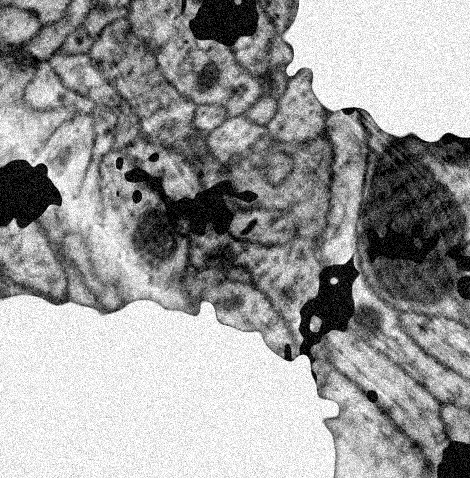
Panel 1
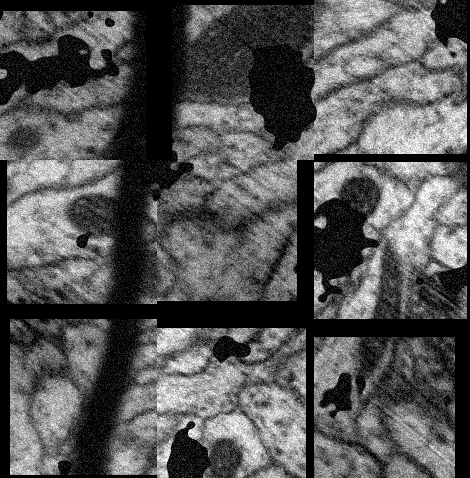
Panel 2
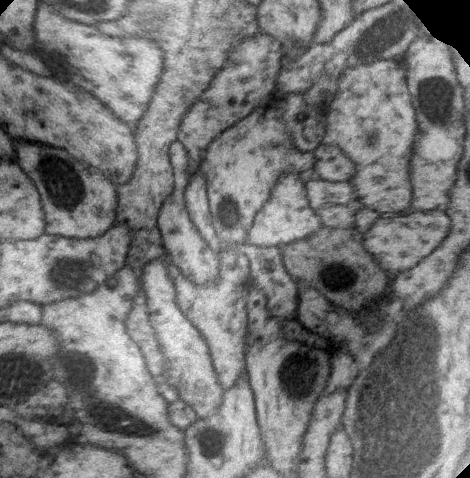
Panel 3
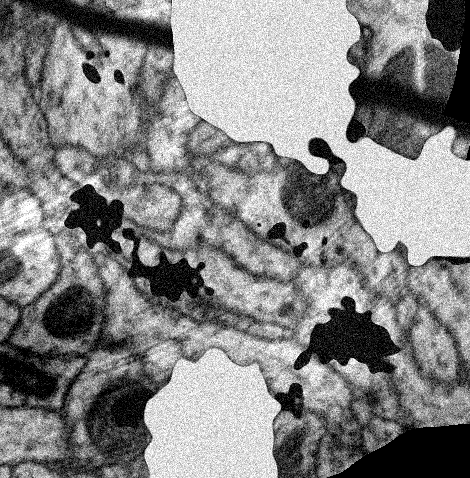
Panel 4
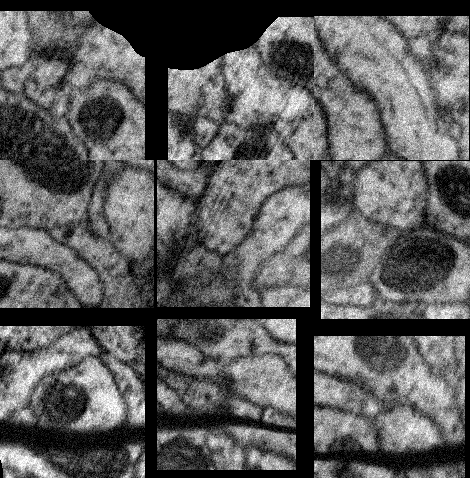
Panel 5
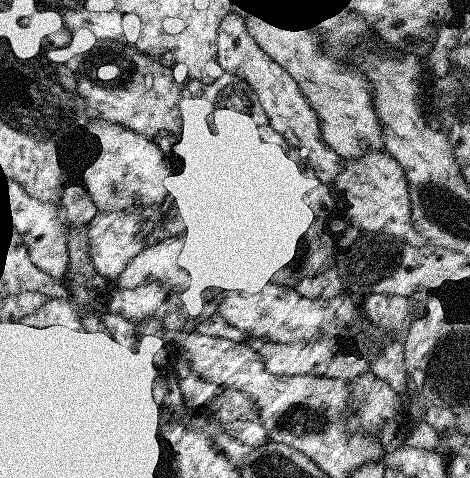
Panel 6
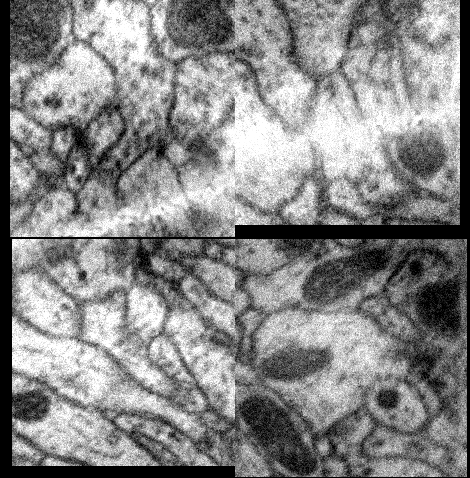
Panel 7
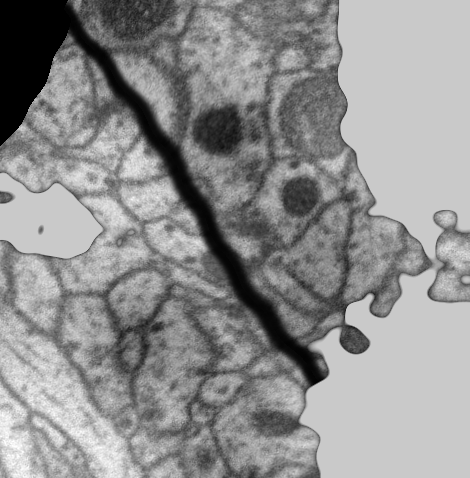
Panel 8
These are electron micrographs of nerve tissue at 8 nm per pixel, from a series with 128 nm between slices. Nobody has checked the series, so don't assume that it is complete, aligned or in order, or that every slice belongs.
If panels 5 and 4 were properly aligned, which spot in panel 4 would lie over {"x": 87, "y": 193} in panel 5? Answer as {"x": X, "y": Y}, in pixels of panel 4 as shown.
{"x": 18, "y": 51}

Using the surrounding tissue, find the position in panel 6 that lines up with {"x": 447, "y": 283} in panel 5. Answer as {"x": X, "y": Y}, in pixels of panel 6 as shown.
{"x": 397, "y": 280}

